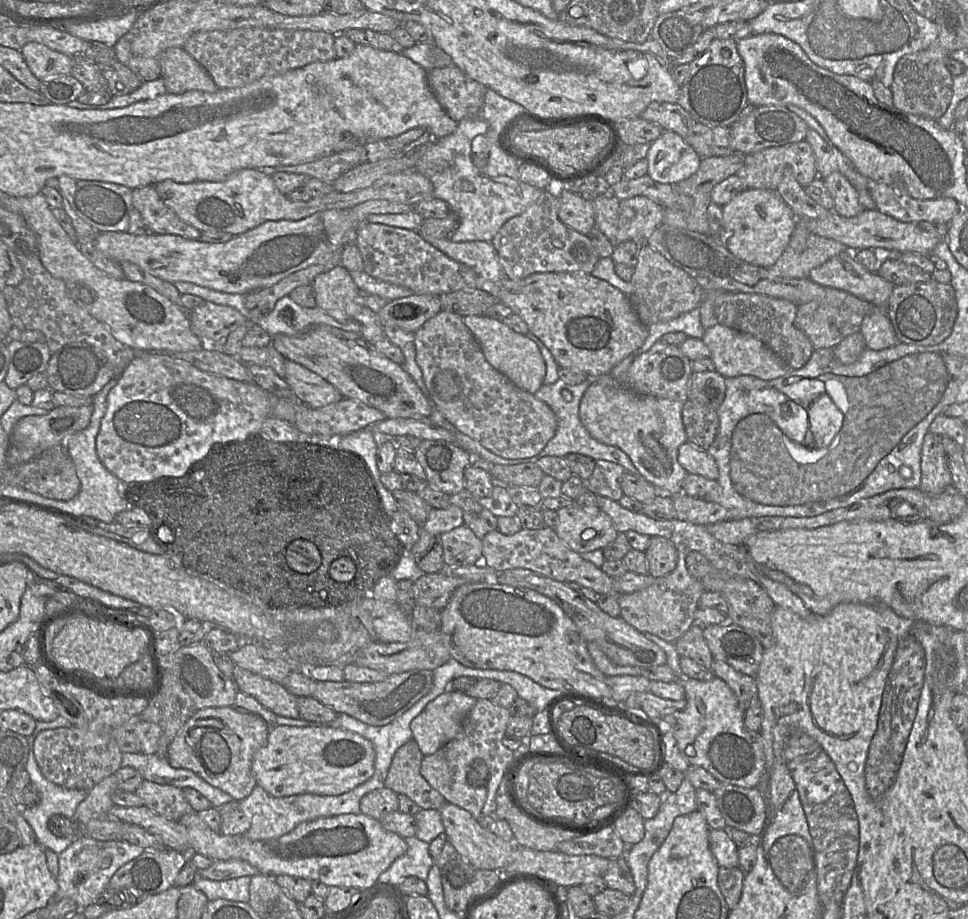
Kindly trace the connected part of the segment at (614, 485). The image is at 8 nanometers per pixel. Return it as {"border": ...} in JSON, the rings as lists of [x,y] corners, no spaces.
{"border":[[[596,460],[592,475],[586,481],[586,488],[597,495],[619,501],[624,495],[620,485],[621,476],[629,472],[620,464]]]}

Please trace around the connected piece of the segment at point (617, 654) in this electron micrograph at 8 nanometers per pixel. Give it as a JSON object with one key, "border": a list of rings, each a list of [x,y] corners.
{"border":[[[521,568],[502,571],[494,577],[494,580],[504,585],[532,589],[552,599],[571,618],[582,637],[587,642],[595,642],[615,665],[654,668],[667,662],[664,650],[647,639],[642,632],[619,616],[611,617],[597,603],[570,588],[565,582],[556,581],[531,570]]]}

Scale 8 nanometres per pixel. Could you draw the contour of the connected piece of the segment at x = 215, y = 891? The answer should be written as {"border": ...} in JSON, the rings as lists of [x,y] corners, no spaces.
{"border":[[[200,871],[195,875],[192,885],[202,891],[209,901],[225,899],[236,902],[249,903],[251,877],[242,876],[239,878],[215,881],[200,876]]]}

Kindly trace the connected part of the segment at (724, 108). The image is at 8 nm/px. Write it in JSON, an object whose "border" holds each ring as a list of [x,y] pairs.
{"border":[[[714,39],[708,49],[690,63],[690,76],[681,87],[677,101],[696,122],[716,127],[731,127],[749,104],[744,78],[744,63],[737,41]]]}

